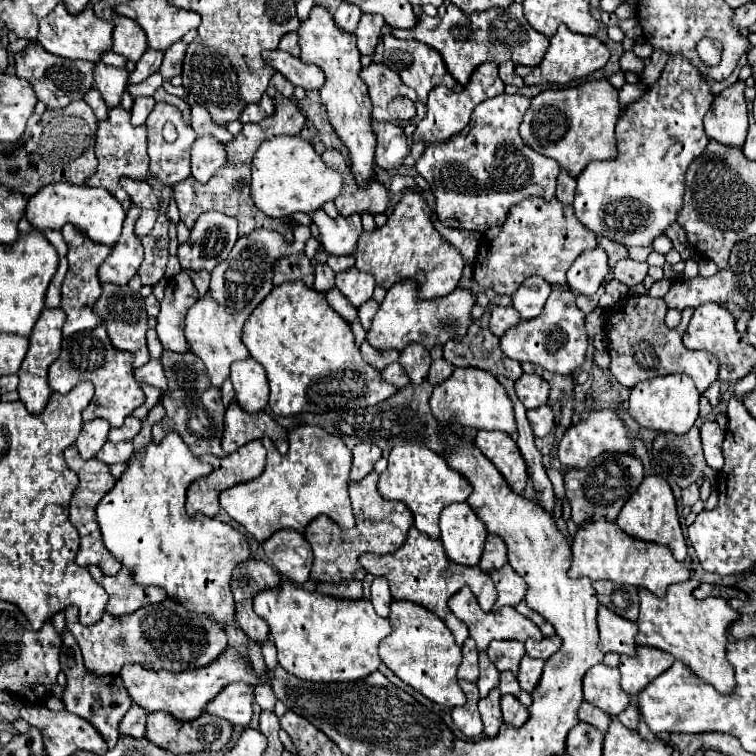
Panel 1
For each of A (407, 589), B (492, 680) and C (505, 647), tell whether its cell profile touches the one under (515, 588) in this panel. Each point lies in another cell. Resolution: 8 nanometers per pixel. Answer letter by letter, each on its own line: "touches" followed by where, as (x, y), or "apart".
A: touches (495, 589)
B: apart
C: apart

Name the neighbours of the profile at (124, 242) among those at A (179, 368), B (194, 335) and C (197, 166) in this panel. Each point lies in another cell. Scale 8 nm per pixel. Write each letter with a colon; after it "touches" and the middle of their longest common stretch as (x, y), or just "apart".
A: apart
B: apart
C: apart

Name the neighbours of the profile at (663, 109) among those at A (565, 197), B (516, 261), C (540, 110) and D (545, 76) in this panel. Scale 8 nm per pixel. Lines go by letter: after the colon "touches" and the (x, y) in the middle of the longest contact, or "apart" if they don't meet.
A: touches (574, 191)
B: touches (581, 222)
C: touches (616, 148)
D: apart

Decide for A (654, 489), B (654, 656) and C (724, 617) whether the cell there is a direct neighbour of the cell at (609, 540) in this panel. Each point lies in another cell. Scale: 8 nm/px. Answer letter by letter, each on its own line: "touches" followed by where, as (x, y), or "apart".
A: touches (650, 542)
B: apart
C: touches (667, 588)

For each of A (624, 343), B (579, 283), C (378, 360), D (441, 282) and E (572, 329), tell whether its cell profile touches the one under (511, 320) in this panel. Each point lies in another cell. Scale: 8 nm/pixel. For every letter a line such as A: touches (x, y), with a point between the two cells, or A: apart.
A: apart
B: apart
C: apart
D: apart
E: touches (510, 328)

